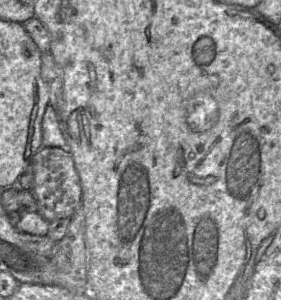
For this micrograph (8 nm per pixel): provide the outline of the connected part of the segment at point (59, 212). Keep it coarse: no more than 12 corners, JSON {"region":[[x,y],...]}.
{"region":[[42,147],[31,191],[48,222],[71,218],[82,187],[70,151]]}

